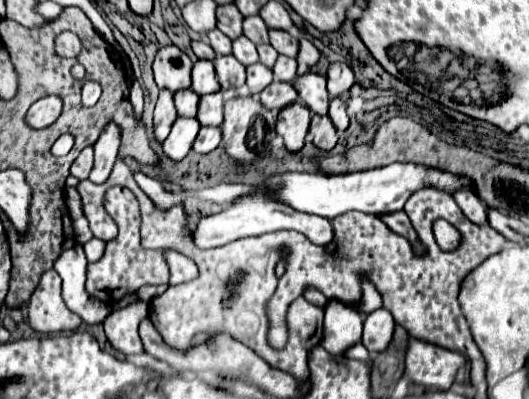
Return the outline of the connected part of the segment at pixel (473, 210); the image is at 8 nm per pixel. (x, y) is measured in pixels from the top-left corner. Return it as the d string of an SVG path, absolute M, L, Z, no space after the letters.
M458 190L454 194L454 200L462 208L462 212L474 222L474 224L486 224L486 204L478 200L478 194L472 190Z

